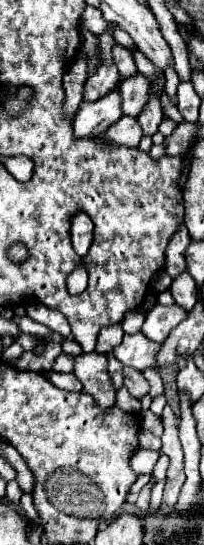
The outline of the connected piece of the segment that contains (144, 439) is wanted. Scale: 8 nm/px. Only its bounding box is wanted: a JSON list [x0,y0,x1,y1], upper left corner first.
[139,430,161,452]

